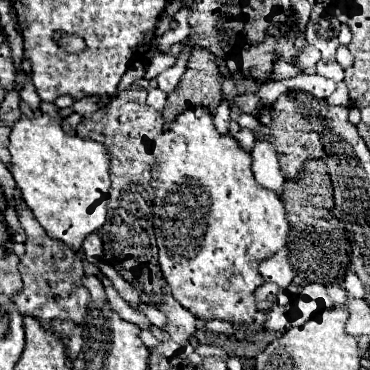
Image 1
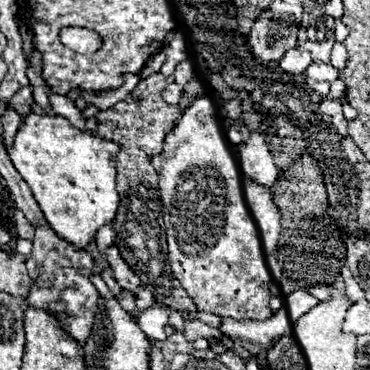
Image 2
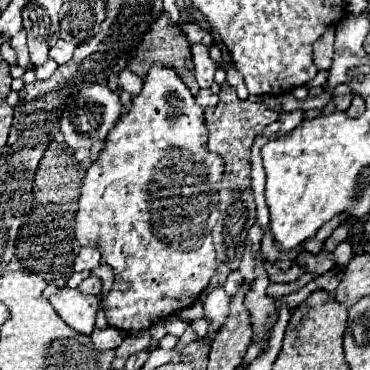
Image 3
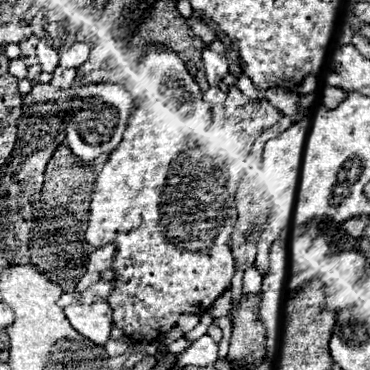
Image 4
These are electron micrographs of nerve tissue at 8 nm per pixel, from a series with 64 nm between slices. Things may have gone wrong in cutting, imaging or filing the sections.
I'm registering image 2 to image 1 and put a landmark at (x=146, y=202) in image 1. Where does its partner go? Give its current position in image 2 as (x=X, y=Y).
(x=156, y=199)

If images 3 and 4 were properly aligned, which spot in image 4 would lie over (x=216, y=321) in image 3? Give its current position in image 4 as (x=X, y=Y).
(x=236, y=330)

